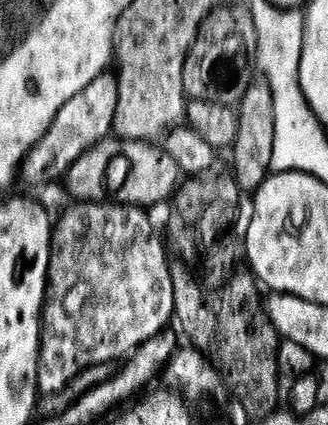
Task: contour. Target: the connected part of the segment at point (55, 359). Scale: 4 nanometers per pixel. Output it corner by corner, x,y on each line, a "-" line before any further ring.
76,202
71,206
75,207
69,208
60,219
57,219
51,233
51,264
47,270
47,299
43,303
43,332
39,335
39,390
43,395
52,395
65,389
65,385
69,385
69,381
73,381
73,377
77,377
85,369
102,363
115,363
130,356
132,351
145,345
145,341
149,341
155,335
164,334
166,327
163,326
167,322
170,324
175,314
173,281
171,280
172,264
167,263
169,251
160,232
159,235
155,232
155,227
147,216
150,214
142,207
124,207
122,203

